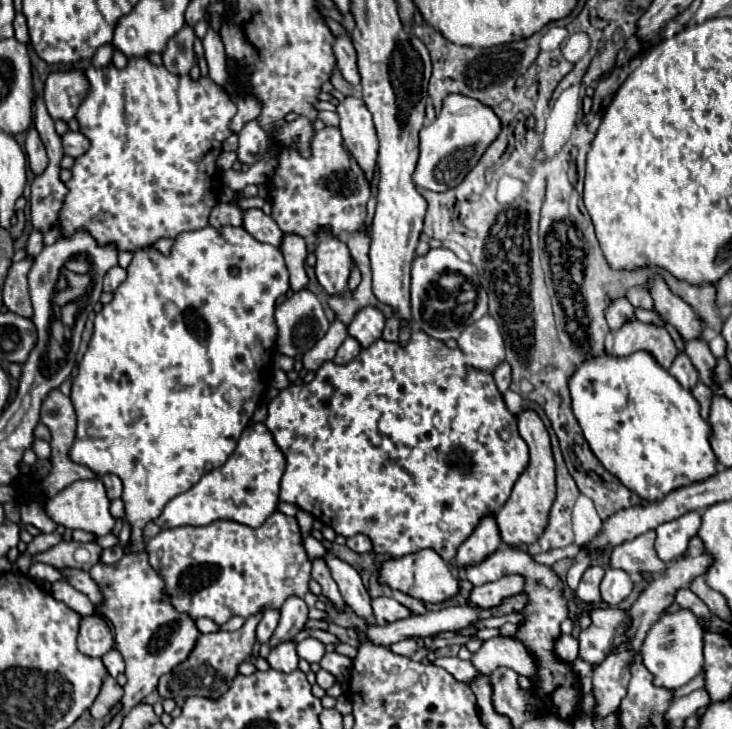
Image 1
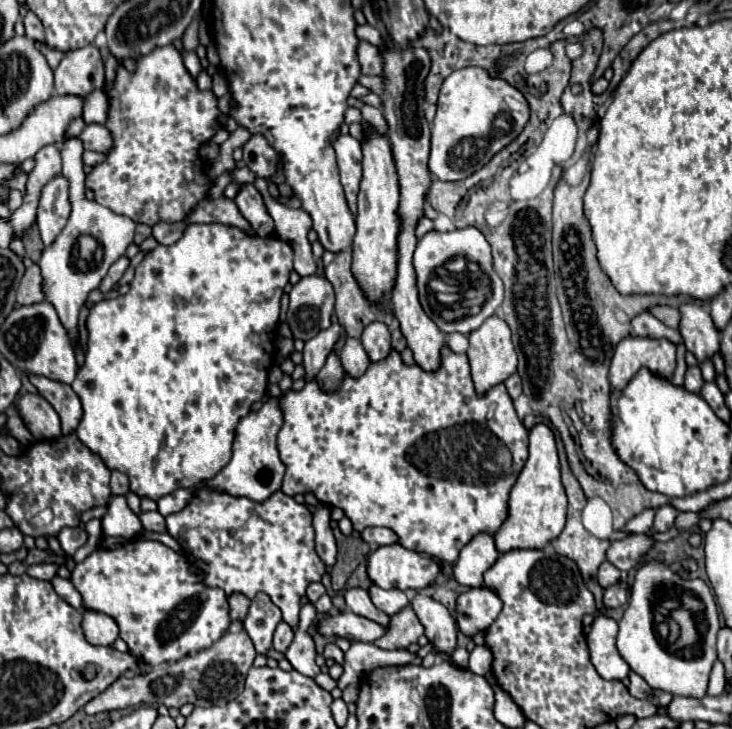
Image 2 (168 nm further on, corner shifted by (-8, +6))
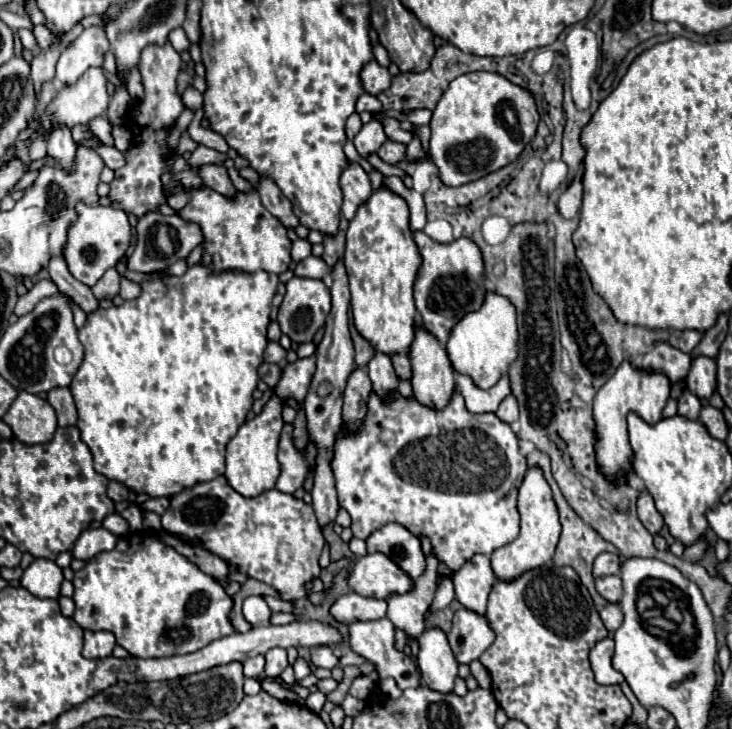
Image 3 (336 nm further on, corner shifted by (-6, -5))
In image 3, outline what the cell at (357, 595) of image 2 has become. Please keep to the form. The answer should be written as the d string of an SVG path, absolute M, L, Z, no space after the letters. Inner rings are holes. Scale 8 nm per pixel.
M387 618L373 620L373 622L355 622L349 626L349 632L351 632L351 640L349 640L351 650L355 654L363 656L369 664L373 664L379 678L393 678L401 690L417 688L421 684L417 664L407 654L403 654L401 650L395 648L395 626L393 626L393 622L389 622Z

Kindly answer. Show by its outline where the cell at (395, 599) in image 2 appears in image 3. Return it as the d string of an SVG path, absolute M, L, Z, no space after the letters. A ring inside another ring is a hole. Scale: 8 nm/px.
M349 592L345 596L339 596L333 606L329 608L329 614L341 622L341 624L353 624L355 620L379 620L385 618L387 602L377 598L365 598L355 592Z

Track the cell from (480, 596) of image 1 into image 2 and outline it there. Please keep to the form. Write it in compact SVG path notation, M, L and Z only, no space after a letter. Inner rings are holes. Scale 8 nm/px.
M489 587L469 589L457 599L457 625L459 629L473 637L479 631L485 631L499 615L503 601Z

